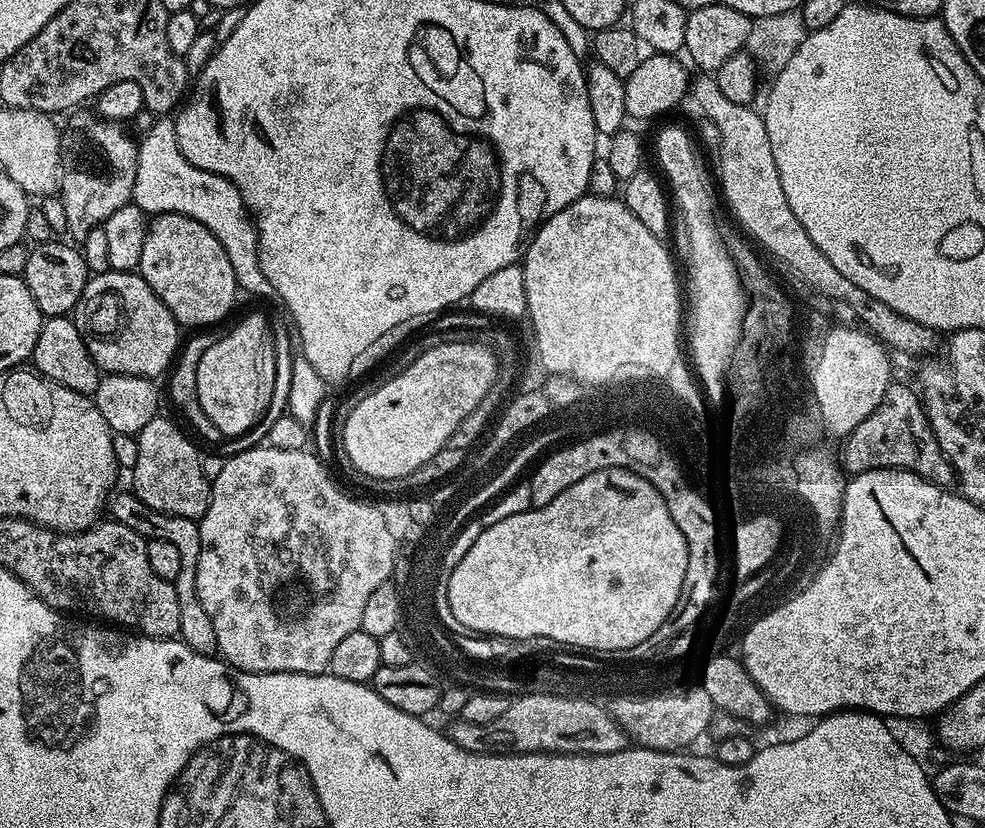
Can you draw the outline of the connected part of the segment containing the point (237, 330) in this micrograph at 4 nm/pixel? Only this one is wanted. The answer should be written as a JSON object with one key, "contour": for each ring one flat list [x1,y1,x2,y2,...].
{"contour":[[252,312,249,316,244,316,225,336,217,335,212,341,210,350,206,350,206,354,202,354,202,362,198,362,198,402,202,402,202,410,206,414,206,418,210,418,210,422,214,422,214,426,218,426,221,437,231,438,240,436,246,430,255,428,262,416,262,396,260,400,260,367,266,364,266,341,270,336,270,320,264,317,260,312]]}

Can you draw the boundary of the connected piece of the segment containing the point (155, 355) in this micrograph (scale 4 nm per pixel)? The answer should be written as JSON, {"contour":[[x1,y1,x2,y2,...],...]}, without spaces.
{"contour":[[97,272,82,290,74,319,90,358,104,374,163,377,178,355,181,329,154,290,136,272]]}

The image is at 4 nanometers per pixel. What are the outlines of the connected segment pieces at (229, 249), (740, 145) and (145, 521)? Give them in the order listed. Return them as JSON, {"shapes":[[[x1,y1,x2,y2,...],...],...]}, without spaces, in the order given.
{"shapes":[[[172,118,157,119,154,130,150,134,139,137,138,140,138,174,134,174,134,190,131,203,137,204,145,214,159,214,162,212,177,212,183,216,194,218,194,222,202,222,218,242,226,250,226,258,230,258,230,266,234,266,234,278,241,289,244,288,252,296,273,295,270,282,266,274,262,274,260,255,258,254,258,234,256,222,248,212,248,207,242,202,242,194,226,178,222,178,213,172,202,170,194,166,180,152,176,141,176,121]],[[700,74,697,77,697,80,695,77,691,81,690,96,696,99,697,106,704,111,703,119,714,122,718,126,721,135,718,145,720,184,724,187,724,200,728,203,729,210,736,215,737,222,745,228,743,231,764,252,766,250,770,255,777,256,796,275,794,277,797,281,814,286,819,293,826,294,833,302,841,300,860,319,857,321,889,349,897,348,900,352,935,353,938,348,938,344,936,347,937,329,928,328,922,322,914,322,914,318,906,318,906,314,898,314,898,310,890,310,890,306,886,306,886,302,878,302,878,298,874,298,874,294,866,294,866,290,854,286,854,282,850,282,850,278,846,278,846,274,842,274,842,270,837,270,834,262,830,262,830,258,826,258,826,254,822,254,822,250,818,250,818,246,814,246,814,242,810,238,810,234,806,234,802,222,798,222,798,218,794,218,794,210,790,210,790,202,786,202,786,190,782,190,782,178,778,174,778,165,774,162,774,150,770,150,770,138,766,134,766,122,763,115,757,109,755,112,754,107,747,104,730,102,722,94,718,88,718,82,711,75]],[[131,490,119,492,113,491,106,501,106,512,113,520,117,520,122,526,130,526,130,530,137,532,139,536,151,538,166,538,178,549,178,555,182,558,182,570,178,570,178,578,174,581,178,594,178,636,190,650,194,650,203,656,210,656,216,652,216,639,214,638,214,626,210,626,210,617,202,602,198,602,198,590,196,589,196,567,198,566,198,554,202,550,202,538,200,537,200,525,190,518,182,518,174,514,162,514,146,502,142,502,136,493]]]}

